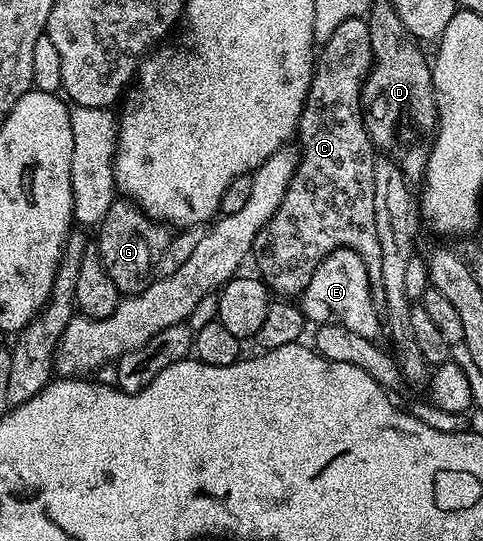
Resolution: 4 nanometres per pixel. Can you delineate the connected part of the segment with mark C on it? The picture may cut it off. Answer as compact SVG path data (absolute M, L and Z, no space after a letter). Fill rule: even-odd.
M363 17L342 20L334 36L327 38L319 47L314 62L312 83L298 127L300 162L290 180L290 188L286 188L286 196L282 196L278 212L274 212L272 219L260 229L252 245L251 257L256 258L259 277L269 291L280 293L277 295L296 296L296 278L303 277L306 283L310 280L316 266L323 260L320 234L336 234L340 226L348 226L350 222L356 222L356 230L360 230L360 222L374 218L374 164L377 155L364 126L364 115L360 112L360 88L371 71L372 41L367 21ZM316 206L320 206L320 222L312 218L312 210L316 210Z

